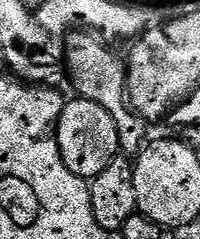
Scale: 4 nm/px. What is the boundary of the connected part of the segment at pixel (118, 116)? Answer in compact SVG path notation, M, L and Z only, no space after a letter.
M72 30L63 41L65 53L65 76L71 79L75 87L74 95L81 100L97 102L97 106L105 106L113 122L117 126L119 147L124 153L135 154L144 147L148 139L148 121L135 112L134 106L127 99L127 66L122 59L115 57L115 52L104 37L90 30Z

